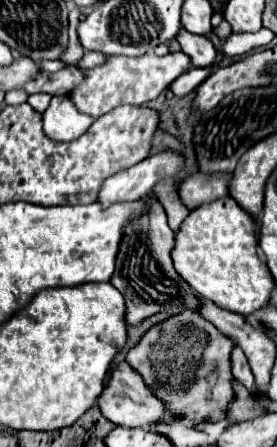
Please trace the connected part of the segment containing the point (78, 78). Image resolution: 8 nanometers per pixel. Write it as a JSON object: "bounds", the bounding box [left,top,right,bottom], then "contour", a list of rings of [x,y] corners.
{"bounds":[23,66,83,96],"contour":[[[73,66],[73,68],[63,68],[59,72],[43,72],[35,82],[23,86],[25,92],[35,94],[35,92],[49,92],[53,96],[57,94],[67,94],[73,86],[79,86],[83,82],[83,70]]]}

